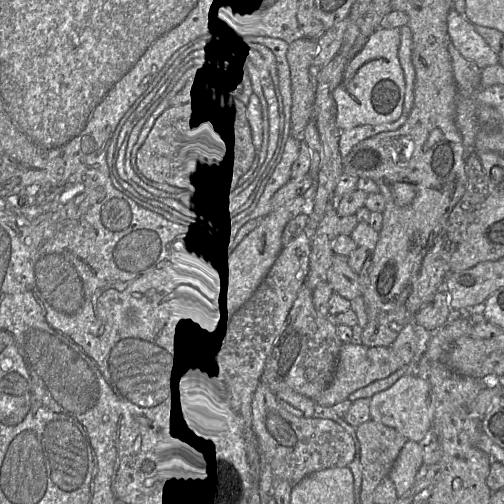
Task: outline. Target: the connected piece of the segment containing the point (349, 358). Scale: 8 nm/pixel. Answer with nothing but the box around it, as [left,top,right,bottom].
[316,343,406,406]

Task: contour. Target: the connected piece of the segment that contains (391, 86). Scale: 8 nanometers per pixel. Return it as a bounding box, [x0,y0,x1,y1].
[333,27,405,130]

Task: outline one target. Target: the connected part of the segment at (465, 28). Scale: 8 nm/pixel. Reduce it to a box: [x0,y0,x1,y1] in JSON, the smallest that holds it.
[447,6,499,69]

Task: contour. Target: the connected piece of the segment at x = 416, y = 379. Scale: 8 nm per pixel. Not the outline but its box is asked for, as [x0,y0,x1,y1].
[370,373,433,444]

